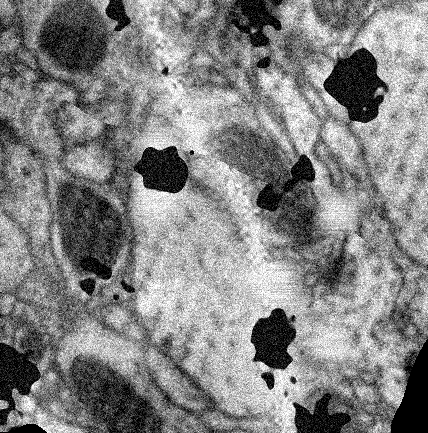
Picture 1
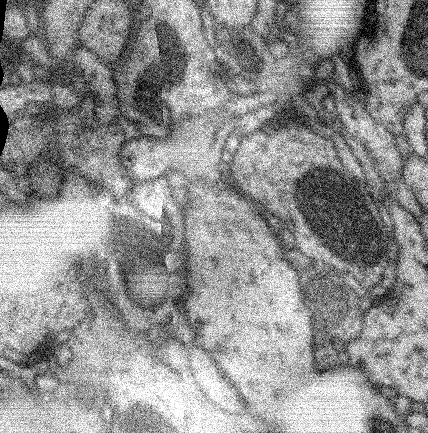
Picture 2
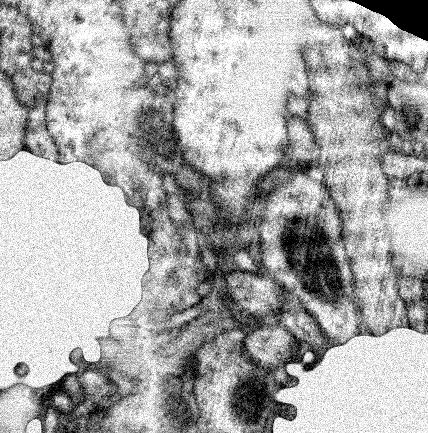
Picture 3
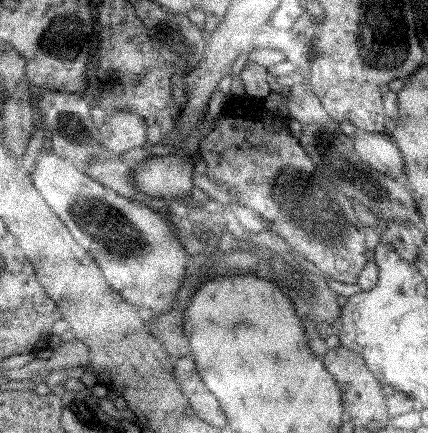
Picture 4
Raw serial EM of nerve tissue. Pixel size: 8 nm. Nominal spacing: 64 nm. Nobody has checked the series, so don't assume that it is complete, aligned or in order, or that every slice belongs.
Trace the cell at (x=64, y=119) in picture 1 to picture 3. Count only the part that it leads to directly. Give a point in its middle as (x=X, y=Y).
(x=269, y=345)

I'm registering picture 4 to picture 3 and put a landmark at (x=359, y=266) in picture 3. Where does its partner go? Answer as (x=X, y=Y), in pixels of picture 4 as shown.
(x=65, y=246)

